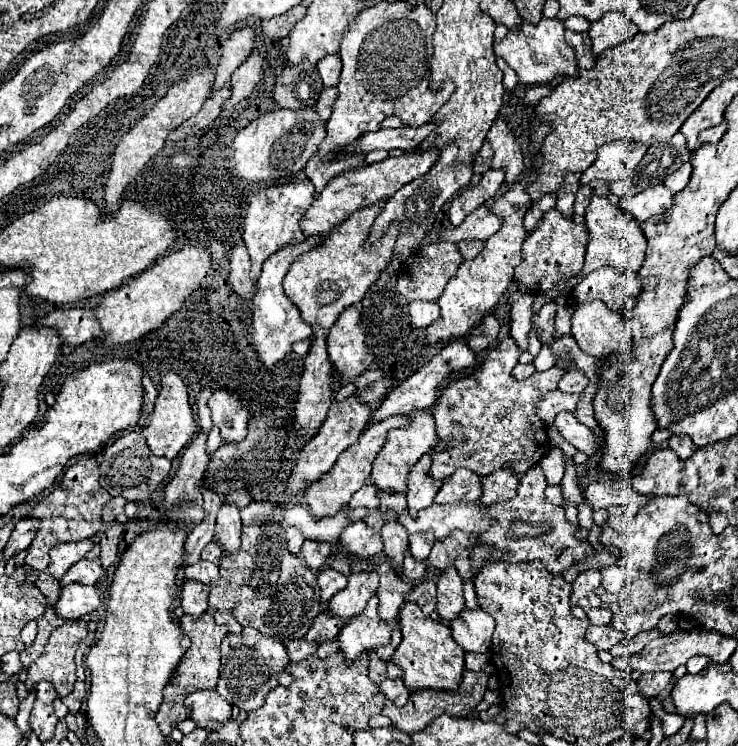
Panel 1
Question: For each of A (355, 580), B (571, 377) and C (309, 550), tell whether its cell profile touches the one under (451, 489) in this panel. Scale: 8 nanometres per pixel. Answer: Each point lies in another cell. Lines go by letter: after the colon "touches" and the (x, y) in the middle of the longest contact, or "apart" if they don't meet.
A: apart
B: apart
C: apart

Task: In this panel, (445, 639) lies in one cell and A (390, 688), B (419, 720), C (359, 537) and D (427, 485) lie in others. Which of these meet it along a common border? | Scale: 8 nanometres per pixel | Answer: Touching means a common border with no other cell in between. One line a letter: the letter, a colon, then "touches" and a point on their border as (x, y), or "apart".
A: touches (405, 684)
B: touches (442, 689)
C: apart
D: apart

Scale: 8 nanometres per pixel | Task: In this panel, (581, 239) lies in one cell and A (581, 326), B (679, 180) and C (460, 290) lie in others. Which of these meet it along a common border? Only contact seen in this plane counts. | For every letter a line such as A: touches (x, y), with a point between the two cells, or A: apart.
A: apart
B: apart
C: touches (521, 257)

